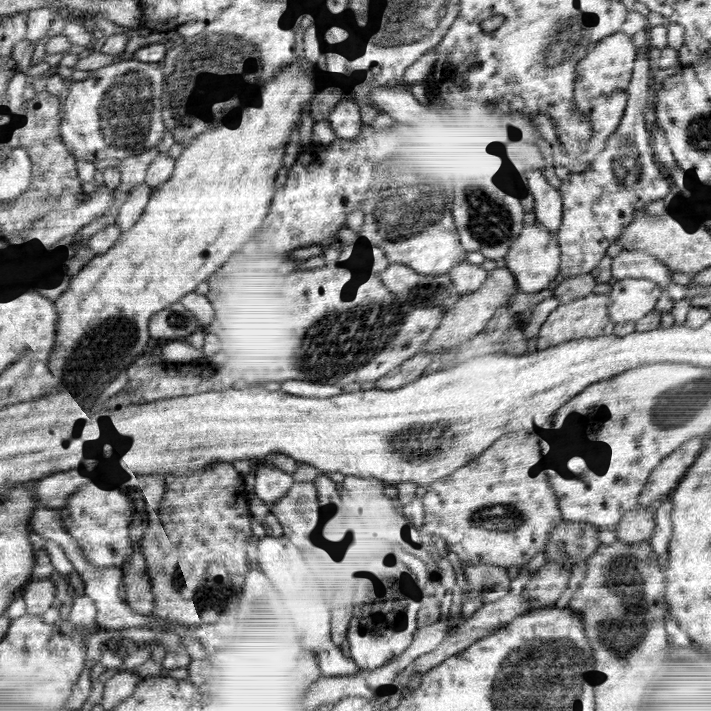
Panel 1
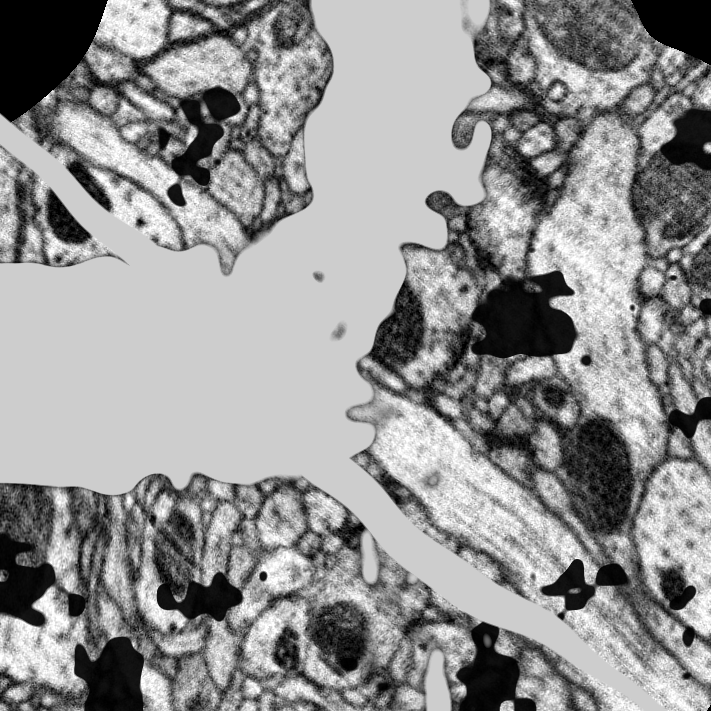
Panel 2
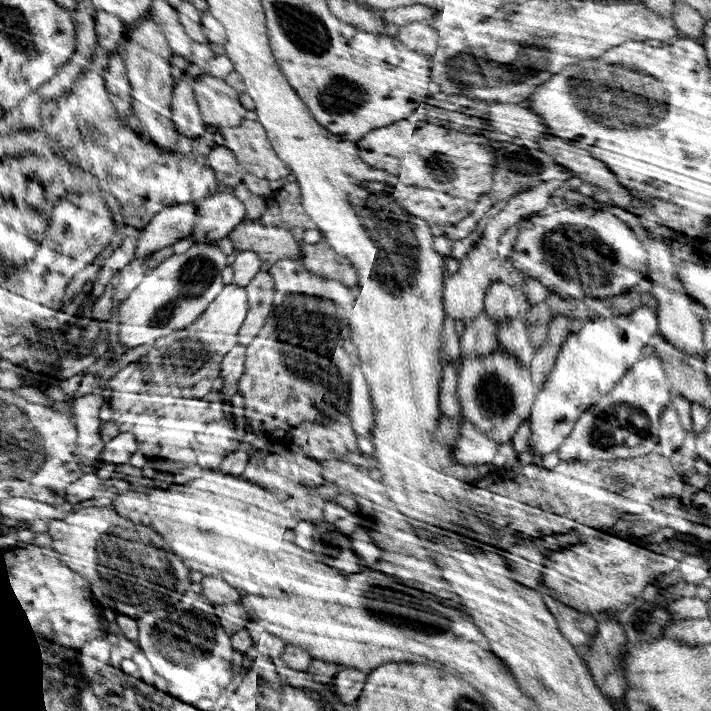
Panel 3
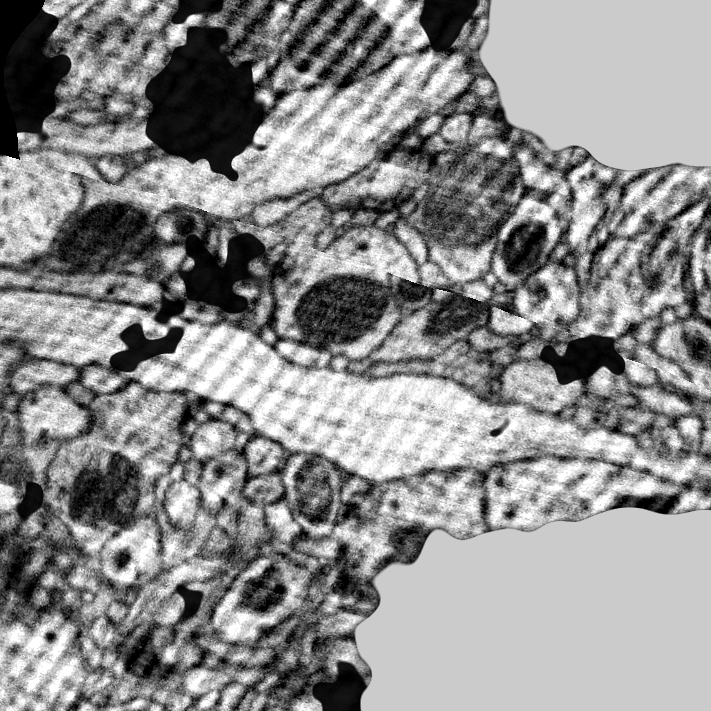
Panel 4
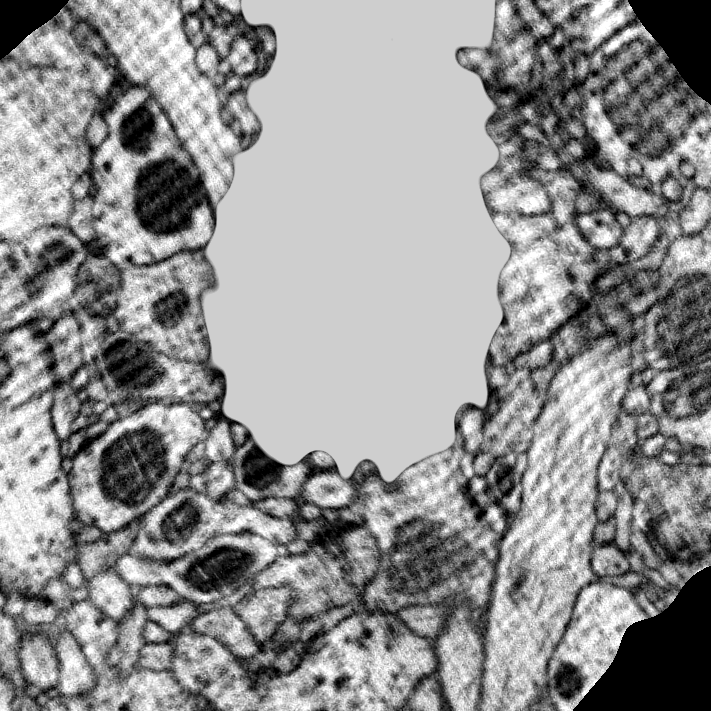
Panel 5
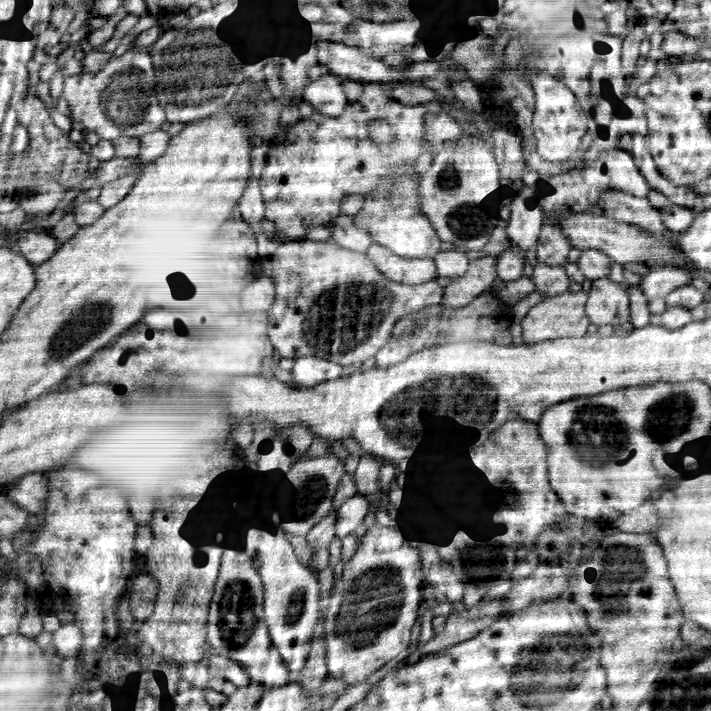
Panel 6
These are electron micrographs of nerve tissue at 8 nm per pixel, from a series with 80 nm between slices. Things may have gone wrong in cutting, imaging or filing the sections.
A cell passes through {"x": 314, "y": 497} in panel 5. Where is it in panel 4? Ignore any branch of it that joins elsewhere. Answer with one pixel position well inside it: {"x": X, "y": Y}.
{"x": 212, "y": 437}

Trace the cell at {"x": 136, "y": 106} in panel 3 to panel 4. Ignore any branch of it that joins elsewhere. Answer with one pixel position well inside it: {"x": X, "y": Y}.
{"x": 696, "y": 349}

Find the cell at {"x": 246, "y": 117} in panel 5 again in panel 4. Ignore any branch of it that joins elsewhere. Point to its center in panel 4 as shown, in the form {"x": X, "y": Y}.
{"x": 608, "y": 378}

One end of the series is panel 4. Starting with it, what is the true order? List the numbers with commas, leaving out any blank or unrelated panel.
4, 2, 1, 3, 6, 5

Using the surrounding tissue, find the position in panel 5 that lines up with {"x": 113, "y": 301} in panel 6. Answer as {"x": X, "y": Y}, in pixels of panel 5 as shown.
{"x": 527, "y": 539}

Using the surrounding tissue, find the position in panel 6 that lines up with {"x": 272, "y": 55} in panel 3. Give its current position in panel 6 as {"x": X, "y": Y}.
{"x": 647, "y": 376}

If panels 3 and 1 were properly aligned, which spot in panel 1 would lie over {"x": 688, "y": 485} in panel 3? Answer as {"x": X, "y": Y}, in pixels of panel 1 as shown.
{"x": 171, "y": 642}

